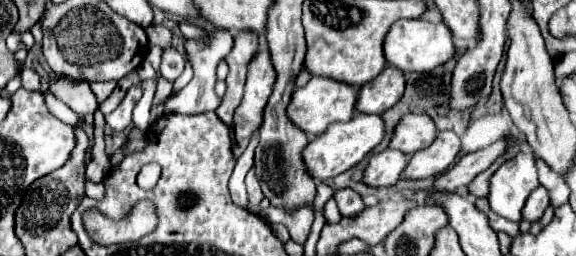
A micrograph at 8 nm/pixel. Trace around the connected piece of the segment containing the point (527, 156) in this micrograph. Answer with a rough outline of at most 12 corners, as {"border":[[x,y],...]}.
{"border":[[525,144],[491,176],[491,210],[519,222],[537,186],[535,154]]}

